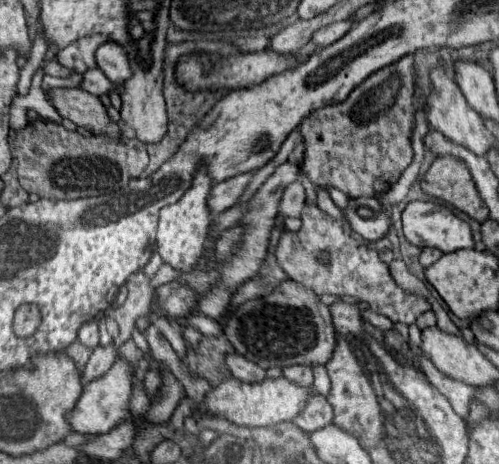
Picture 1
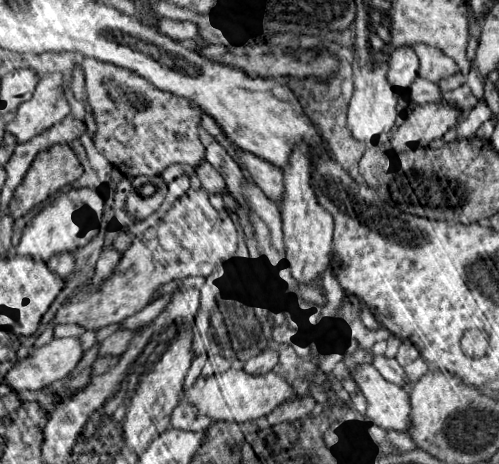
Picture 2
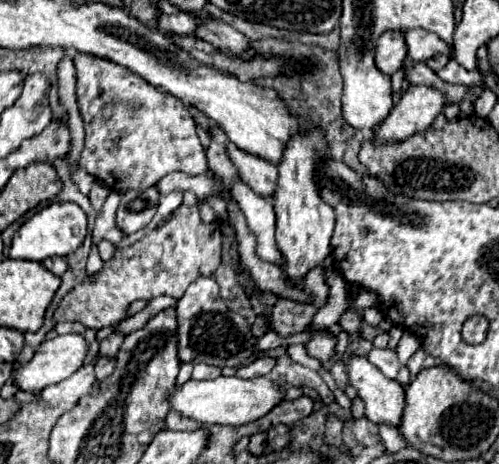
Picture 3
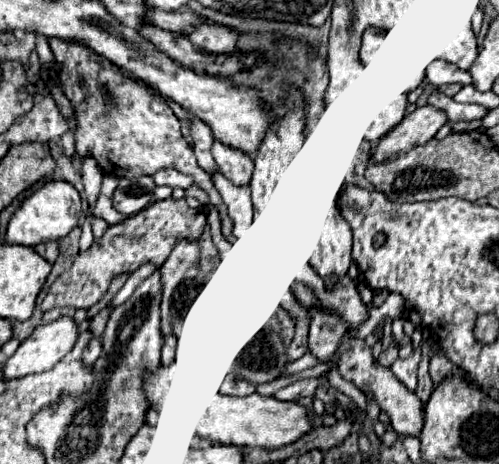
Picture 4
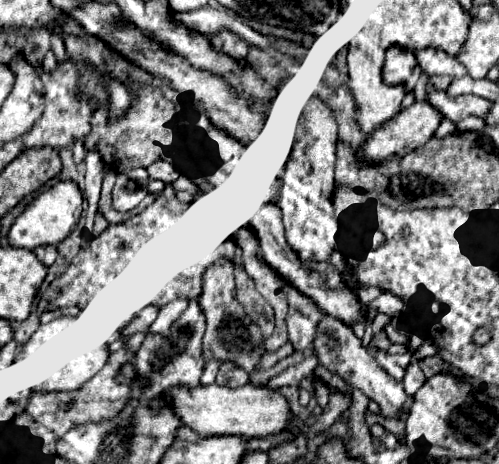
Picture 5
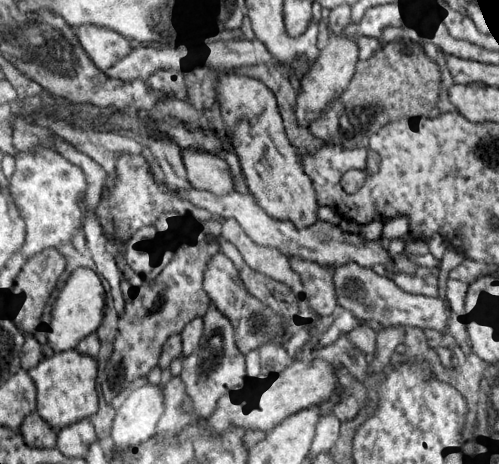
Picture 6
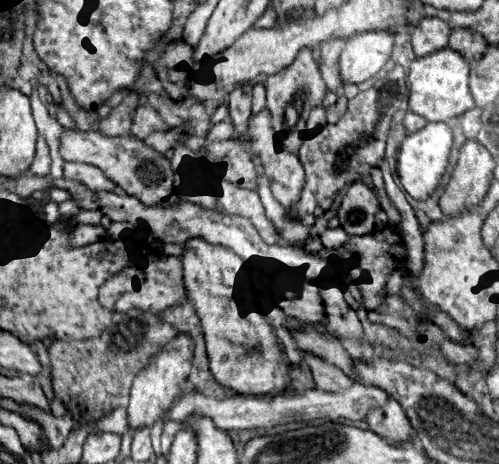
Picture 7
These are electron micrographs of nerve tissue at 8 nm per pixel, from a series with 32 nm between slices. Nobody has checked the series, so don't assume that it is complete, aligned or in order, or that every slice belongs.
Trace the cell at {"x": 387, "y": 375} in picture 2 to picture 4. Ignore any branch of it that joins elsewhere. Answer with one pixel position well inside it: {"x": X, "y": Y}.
{"x": 408, "y": 370}

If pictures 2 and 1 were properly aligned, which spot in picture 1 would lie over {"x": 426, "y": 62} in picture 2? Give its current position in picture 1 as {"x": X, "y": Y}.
{"x": 87, "y": 55}

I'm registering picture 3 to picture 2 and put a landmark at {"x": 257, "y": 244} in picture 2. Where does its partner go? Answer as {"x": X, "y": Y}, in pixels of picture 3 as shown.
{"x": 244, "y": 256}

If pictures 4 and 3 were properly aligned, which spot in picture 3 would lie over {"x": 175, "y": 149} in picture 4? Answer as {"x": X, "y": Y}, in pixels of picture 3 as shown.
{"x": 185, "y": 149}

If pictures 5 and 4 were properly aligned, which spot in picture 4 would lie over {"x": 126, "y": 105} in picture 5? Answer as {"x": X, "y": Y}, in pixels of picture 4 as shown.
{"x": 118, "y": 107}

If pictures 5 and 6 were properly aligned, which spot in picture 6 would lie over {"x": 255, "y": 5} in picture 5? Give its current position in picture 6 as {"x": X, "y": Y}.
{"x": 167, "y": 29}

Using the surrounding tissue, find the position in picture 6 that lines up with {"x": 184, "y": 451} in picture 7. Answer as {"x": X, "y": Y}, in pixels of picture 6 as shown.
{"x": 292, "y": 19}

